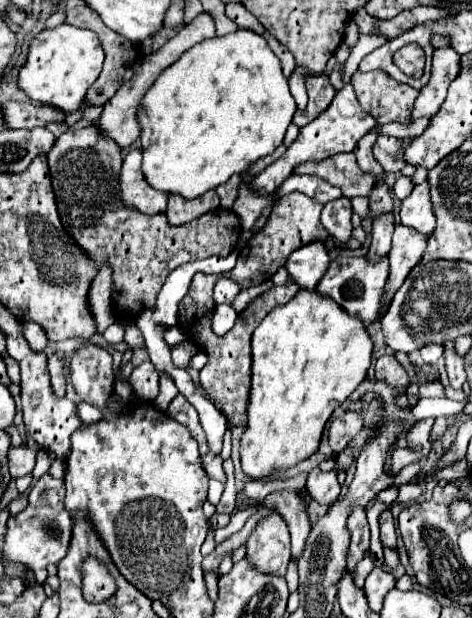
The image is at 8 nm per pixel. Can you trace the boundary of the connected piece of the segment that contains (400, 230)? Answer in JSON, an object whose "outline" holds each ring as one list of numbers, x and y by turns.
{"outline":[[396,224,394,238,392,238,392,250,388,254,390,258,390,294,398,290,398,286,404,282,412,266,422,260,426,244,428,244,426,234,420,234,418,230,404,226,404,224]]}

